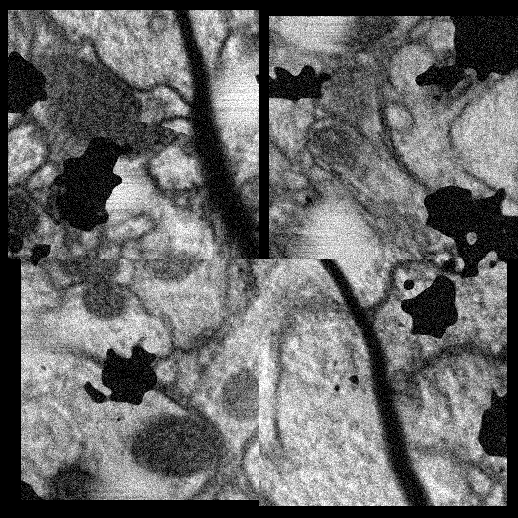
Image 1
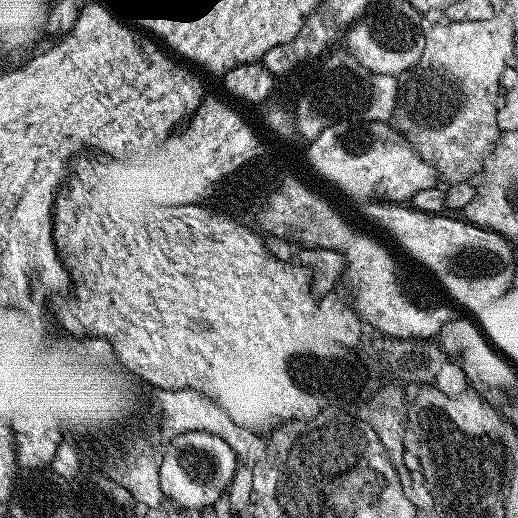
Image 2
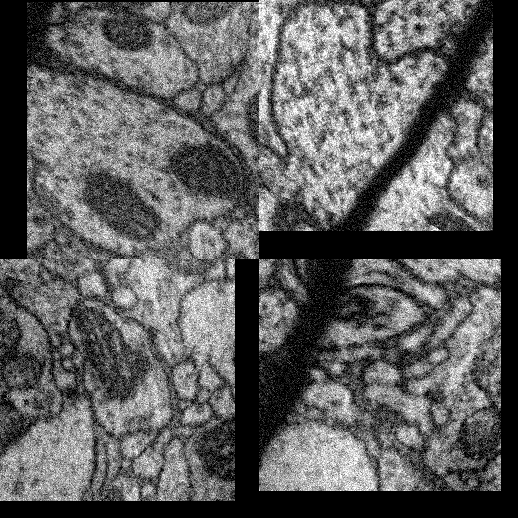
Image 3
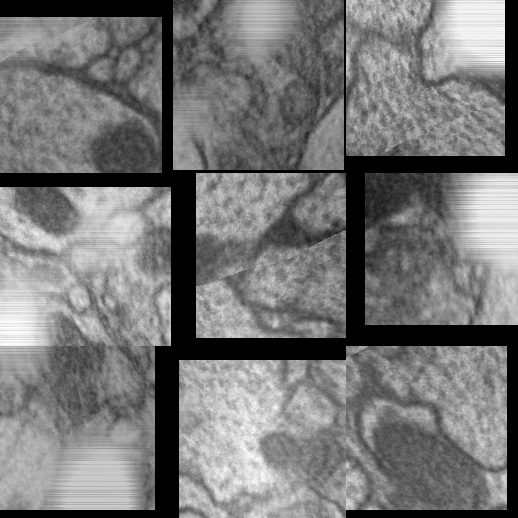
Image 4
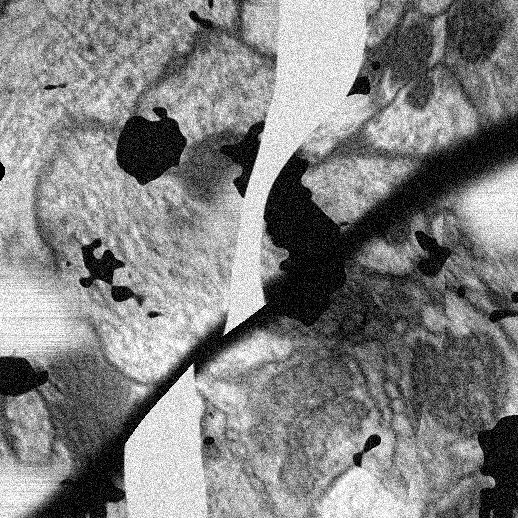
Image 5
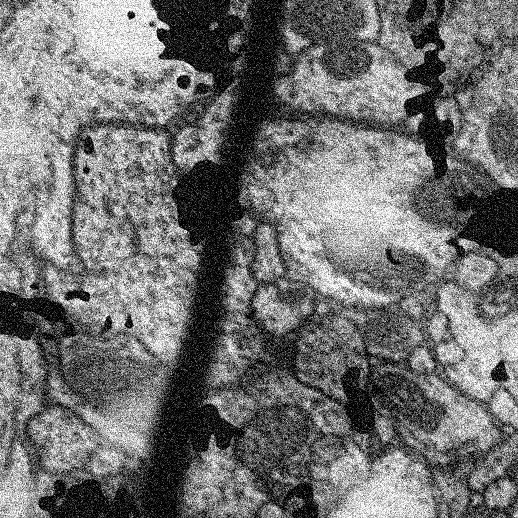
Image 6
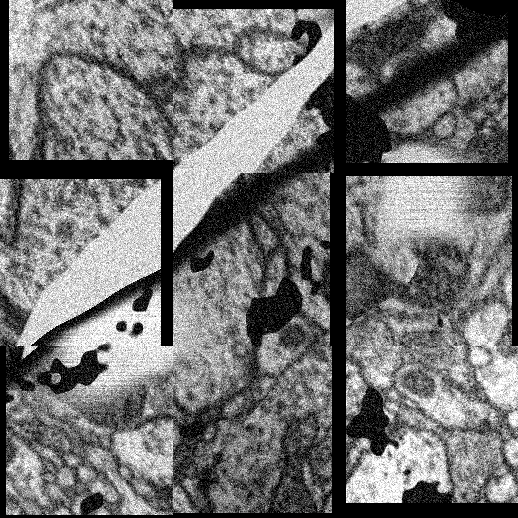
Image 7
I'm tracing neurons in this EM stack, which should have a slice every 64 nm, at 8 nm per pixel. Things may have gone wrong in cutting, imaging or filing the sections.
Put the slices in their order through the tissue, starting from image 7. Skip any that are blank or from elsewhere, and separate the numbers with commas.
7, 1, 6, 3, 4, 2, 5

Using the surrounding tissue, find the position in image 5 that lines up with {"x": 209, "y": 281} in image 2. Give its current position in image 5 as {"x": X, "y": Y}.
{"x": 196, "y": 283}

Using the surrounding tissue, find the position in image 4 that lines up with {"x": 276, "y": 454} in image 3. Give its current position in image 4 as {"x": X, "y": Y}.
{"x": 495, "y": 291}

